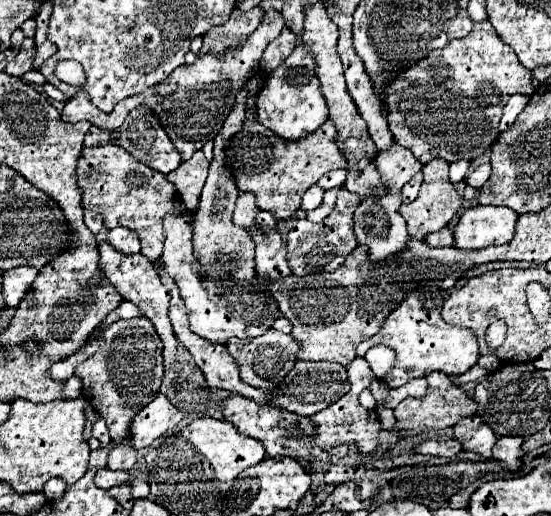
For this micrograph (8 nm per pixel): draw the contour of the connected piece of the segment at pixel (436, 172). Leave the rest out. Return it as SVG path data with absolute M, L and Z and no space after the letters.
M432 159L430 163L426 163L422 169L424 181L422 181L418 199L400 207L400 215L404 217L404 221L408 225L408 233L416 239L424 239L428 233L434 233L434 231L440 231L442 227L446 227L462 205L462 197L456 193L454 185L450 183L448 167L450 167L450 163L446 163L444 159Z

